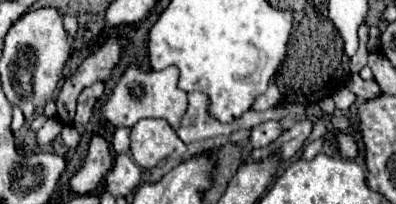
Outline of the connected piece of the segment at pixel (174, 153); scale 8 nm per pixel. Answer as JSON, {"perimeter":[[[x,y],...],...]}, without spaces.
{"perimeter":[[[142,119],[130,131],[130,155],[144,167],[170,167],[184,159],[186,145],[164,119]]]}

